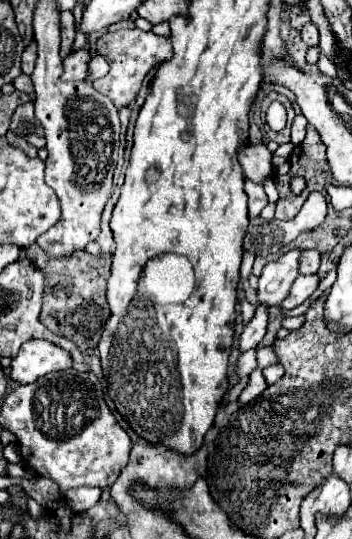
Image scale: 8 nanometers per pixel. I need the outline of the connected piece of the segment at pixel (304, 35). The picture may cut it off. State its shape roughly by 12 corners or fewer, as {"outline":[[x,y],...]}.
{"outline":[[312,22],[300,30],[308,46],[318,44],[318,30]]}

